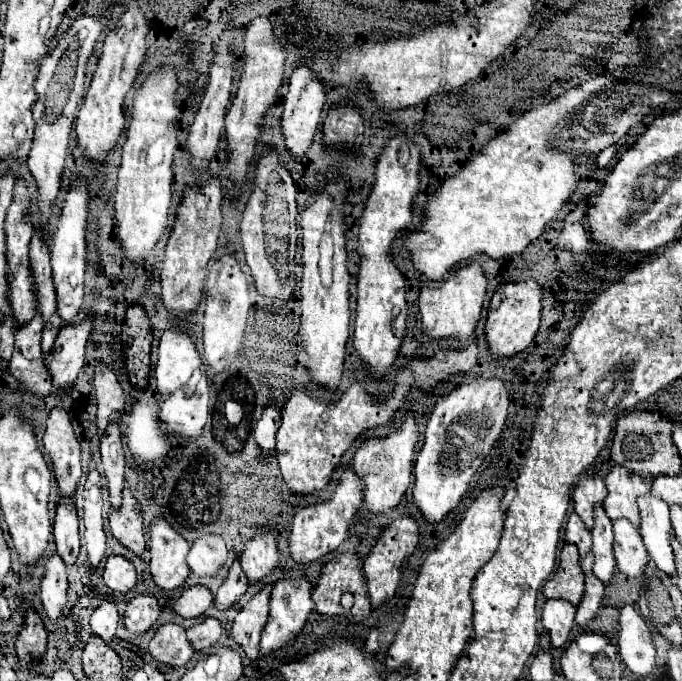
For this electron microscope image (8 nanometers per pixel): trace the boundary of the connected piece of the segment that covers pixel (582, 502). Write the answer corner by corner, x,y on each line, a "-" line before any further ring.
598,478
582,480
574,488
574,512
584,520
586,528
594,528
594,504
602,504
606,500
606,486

